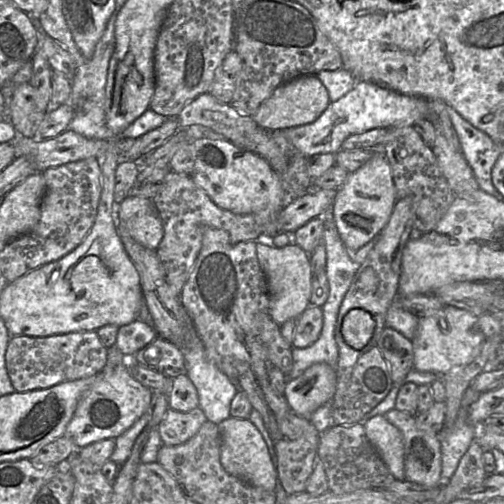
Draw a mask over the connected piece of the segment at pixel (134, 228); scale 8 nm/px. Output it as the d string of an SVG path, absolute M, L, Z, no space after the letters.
M127 197L118 206L116 219L135 241L151 250L158 248L163 238L163 224L152 199Z

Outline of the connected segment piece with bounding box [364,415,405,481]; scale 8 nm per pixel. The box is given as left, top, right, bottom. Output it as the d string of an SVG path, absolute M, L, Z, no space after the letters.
M376 415L364 424L365 433L396 480L404 481L404 440L397 427L384 415Z

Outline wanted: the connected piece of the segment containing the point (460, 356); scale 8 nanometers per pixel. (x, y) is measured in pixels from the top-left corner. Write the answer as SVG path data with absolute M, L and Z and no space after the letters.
M444 306L436 313L420 318L412 339L414 368L420 372L431 372L441 376L454 367L471 363L485 342L478 319L479 317L471 312L454 306Z

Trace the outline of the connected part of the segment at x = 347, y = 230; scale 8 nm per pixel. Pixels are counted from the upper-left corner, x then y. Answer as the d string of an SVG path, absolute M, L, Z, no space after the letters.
M376 151L364 165L349 173L332 205L331 214L345 247L356 251L377 238L387 225L397 199L390 163L382 151Z

